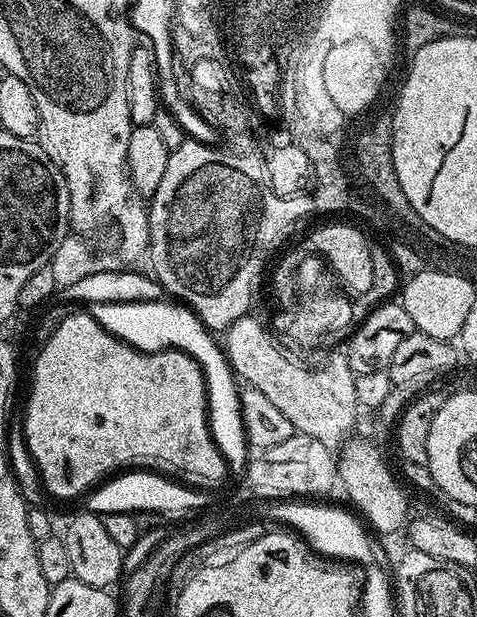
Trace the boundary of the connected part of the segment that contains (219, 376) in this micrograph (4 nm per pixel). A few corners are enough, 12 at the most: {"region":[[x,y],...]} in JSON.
{"region":[[174,301],[91,303],[138,351],[185,351],[206,377],[210,433],[248,466],[239,380],[215,336]]}

